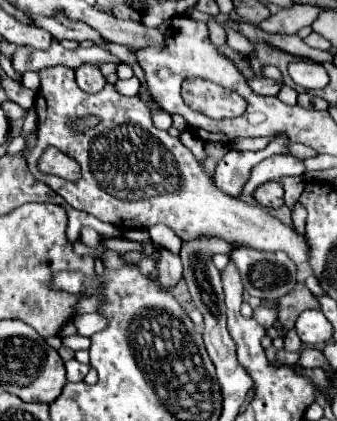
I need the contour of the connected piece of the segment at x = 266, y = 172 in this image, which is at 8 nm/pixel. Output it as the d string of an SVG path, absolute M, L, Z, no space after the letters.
M279 155L269 157L251 169L251 175L247 183L243 185L241 195L253 195L255 189L267 181L279 181L281 177L289 177L289 175L303 175L303 171L305 171L303 161L293 155L291 157L279 157Z

